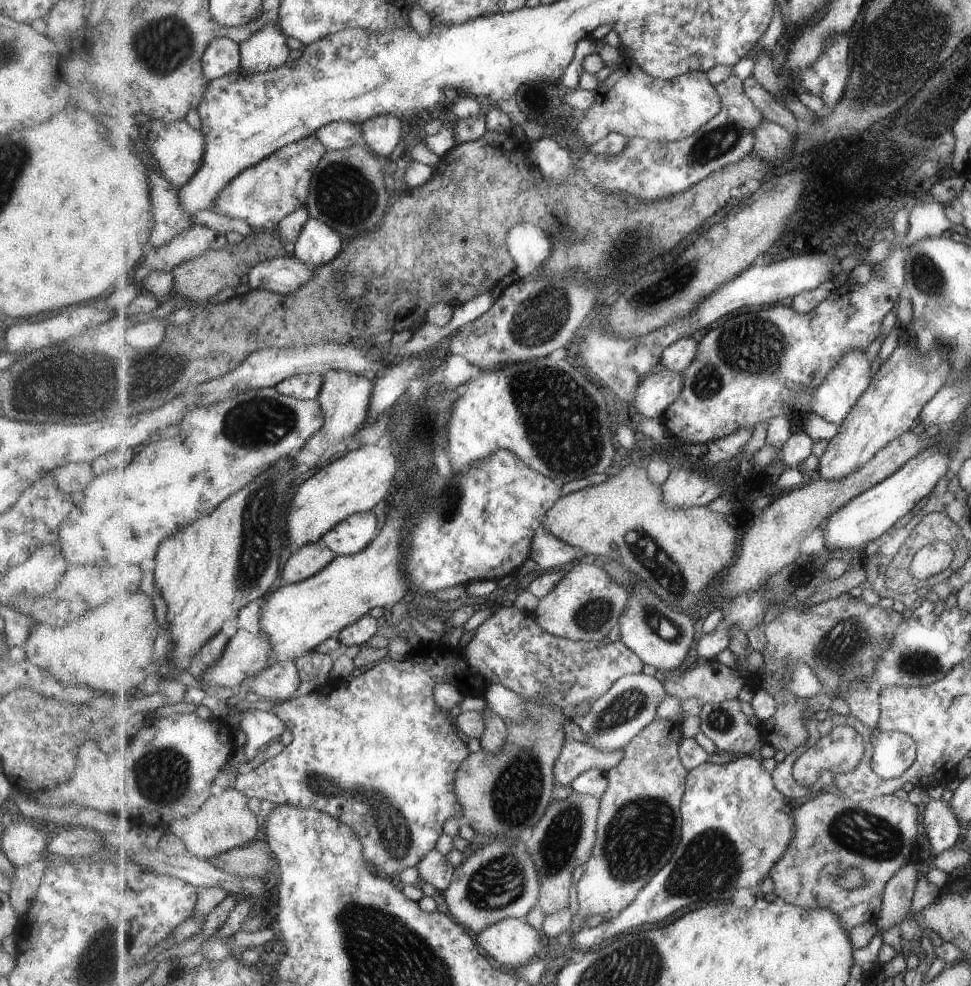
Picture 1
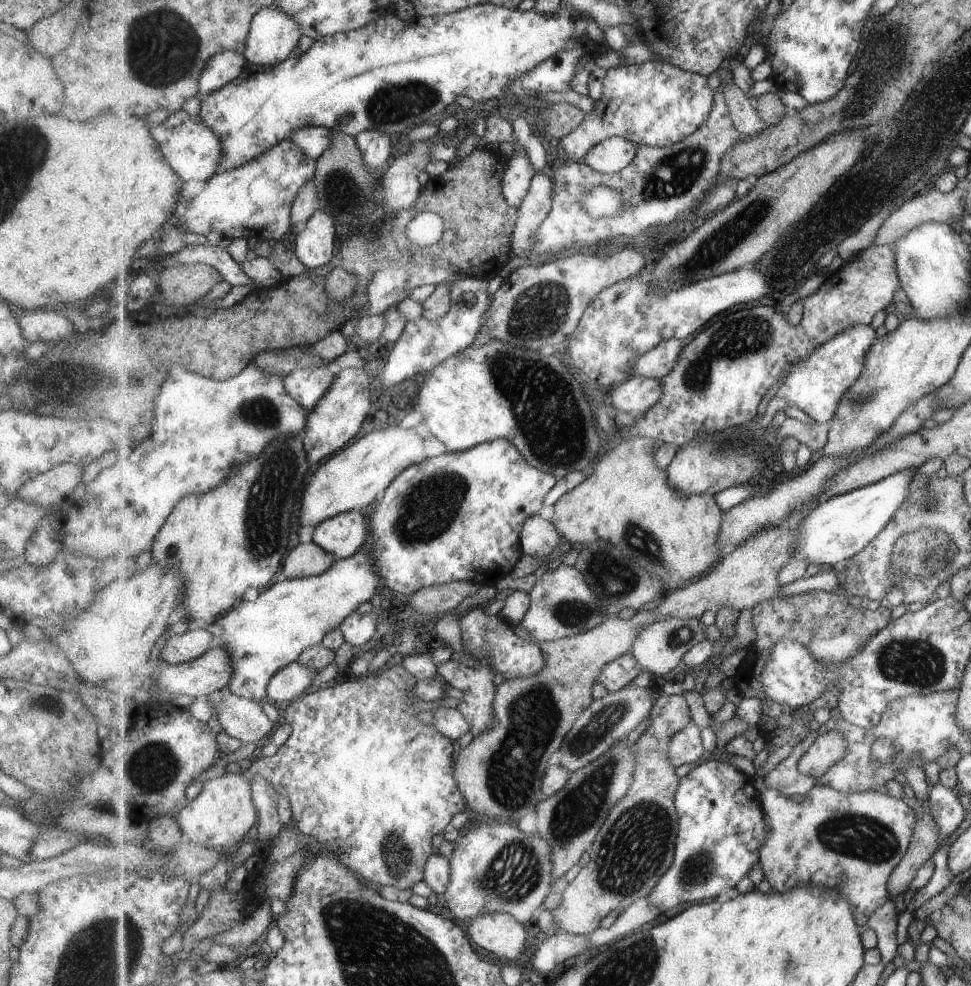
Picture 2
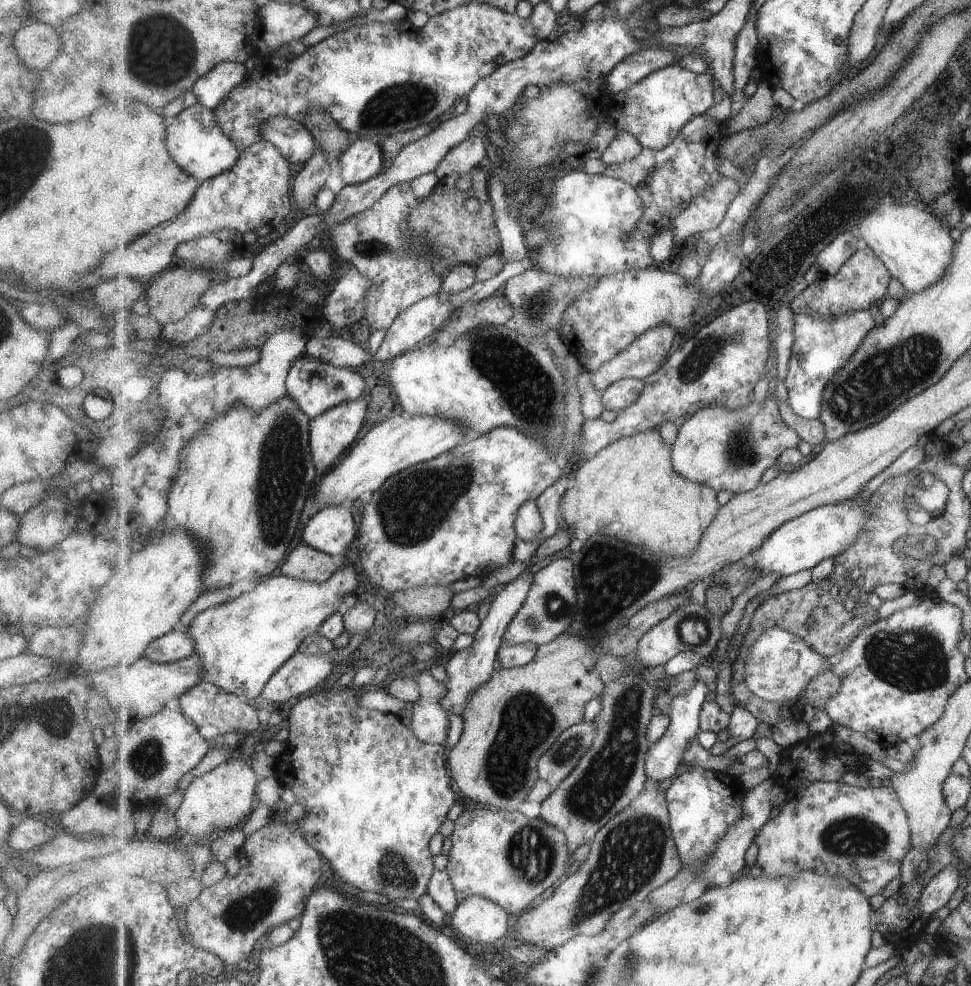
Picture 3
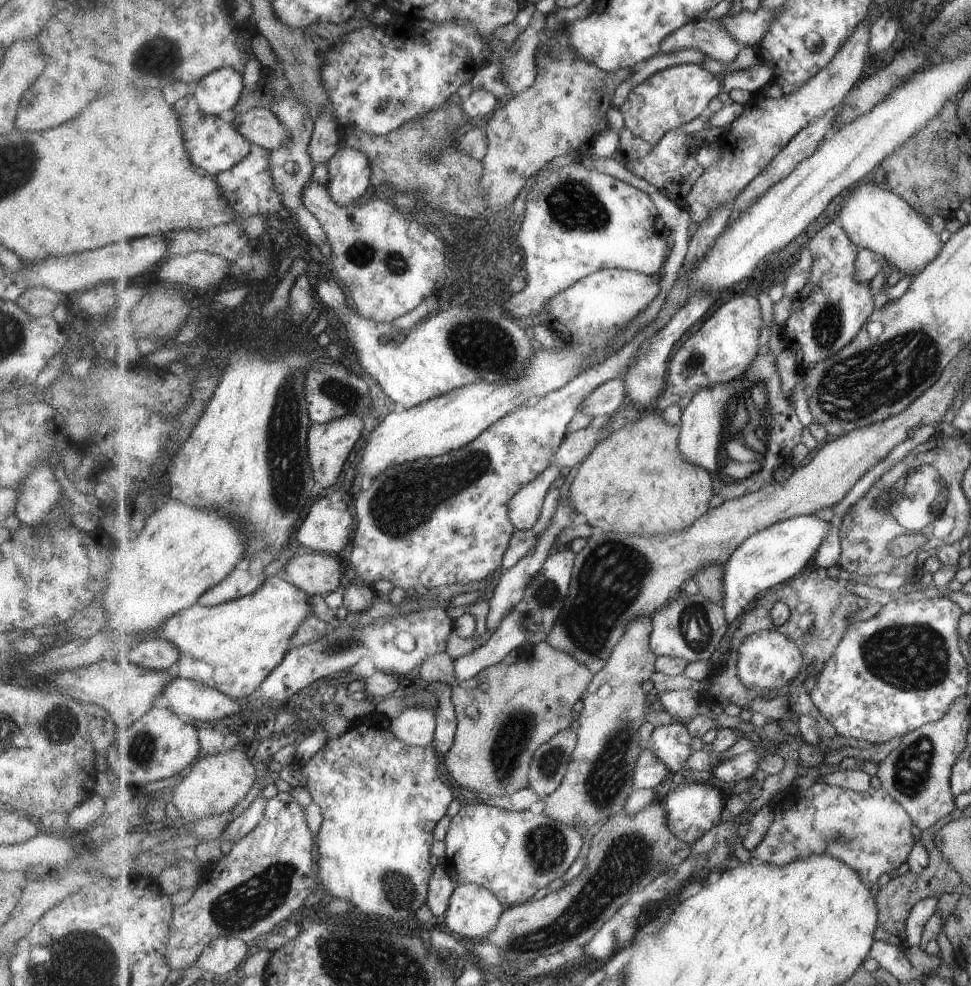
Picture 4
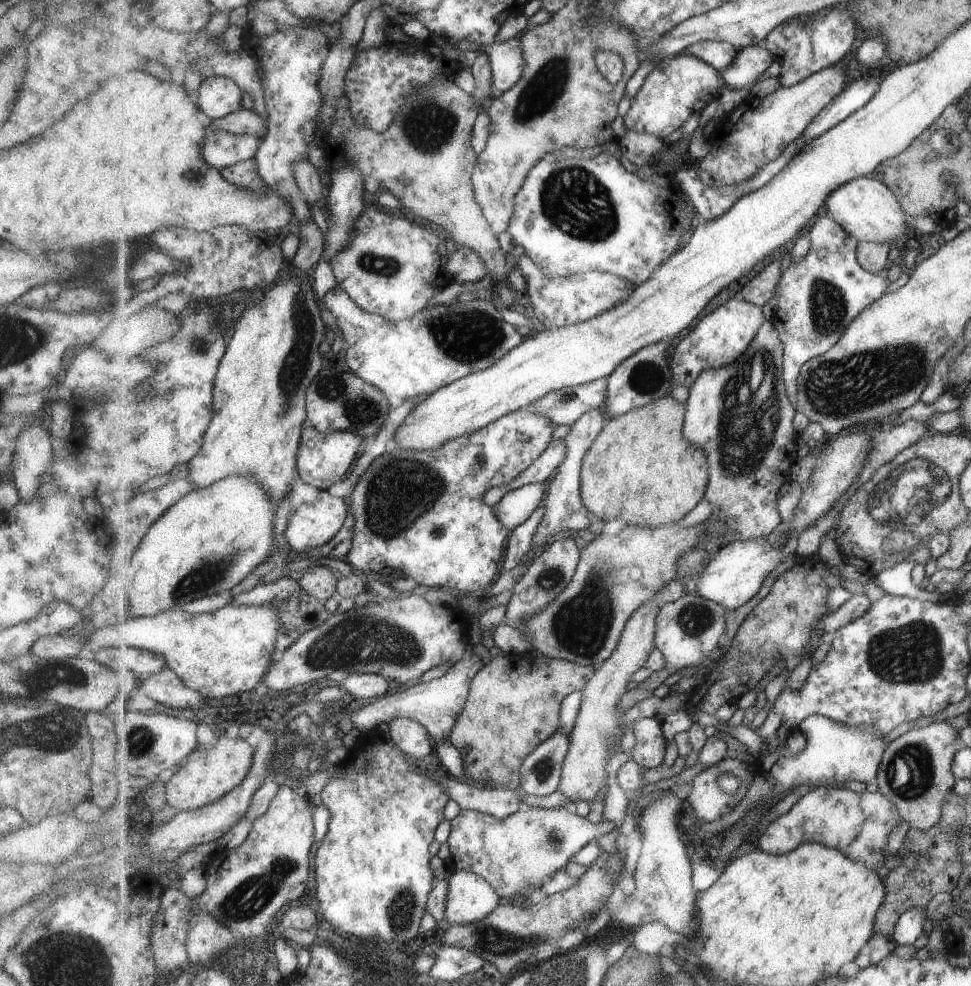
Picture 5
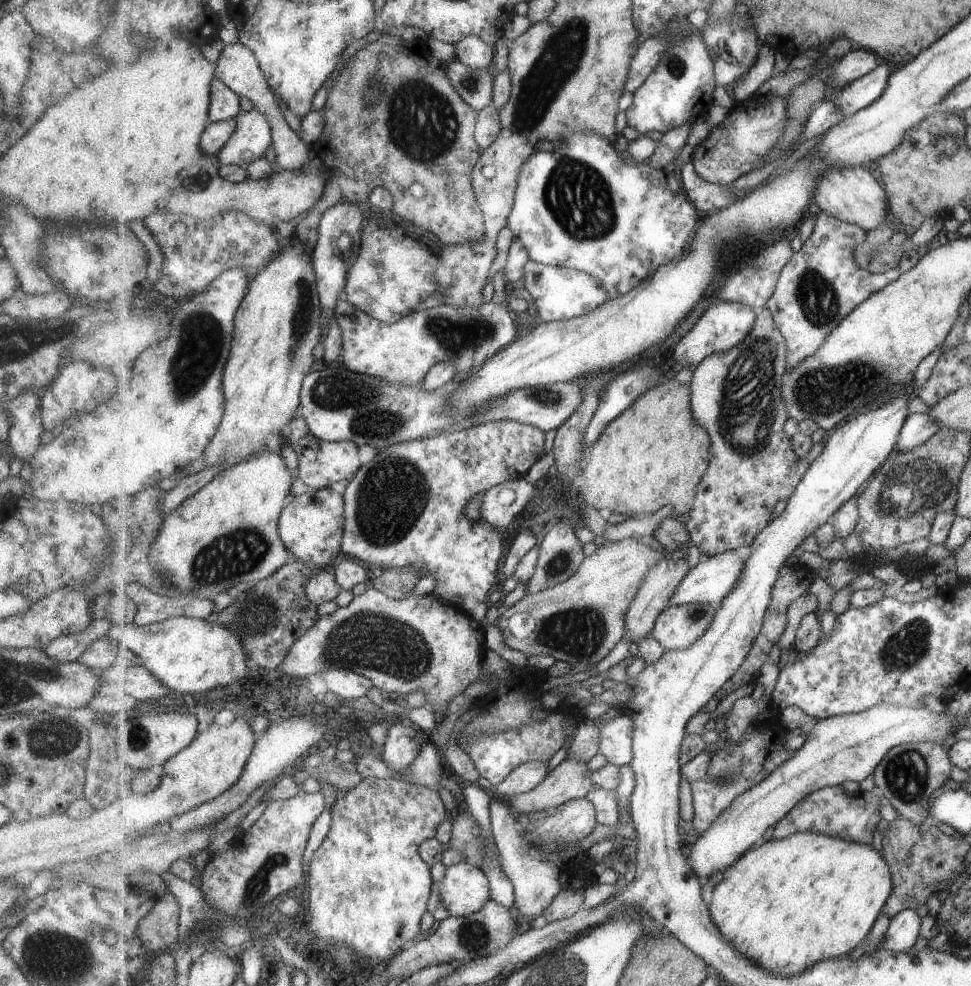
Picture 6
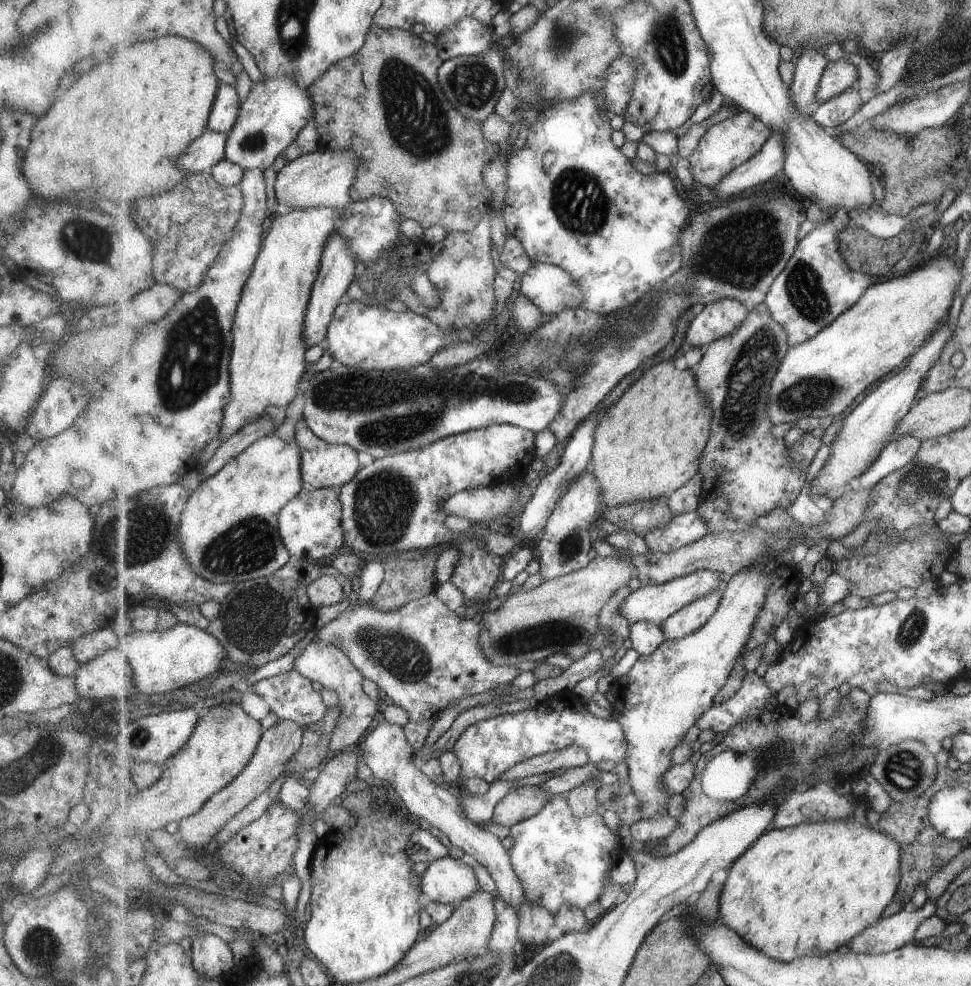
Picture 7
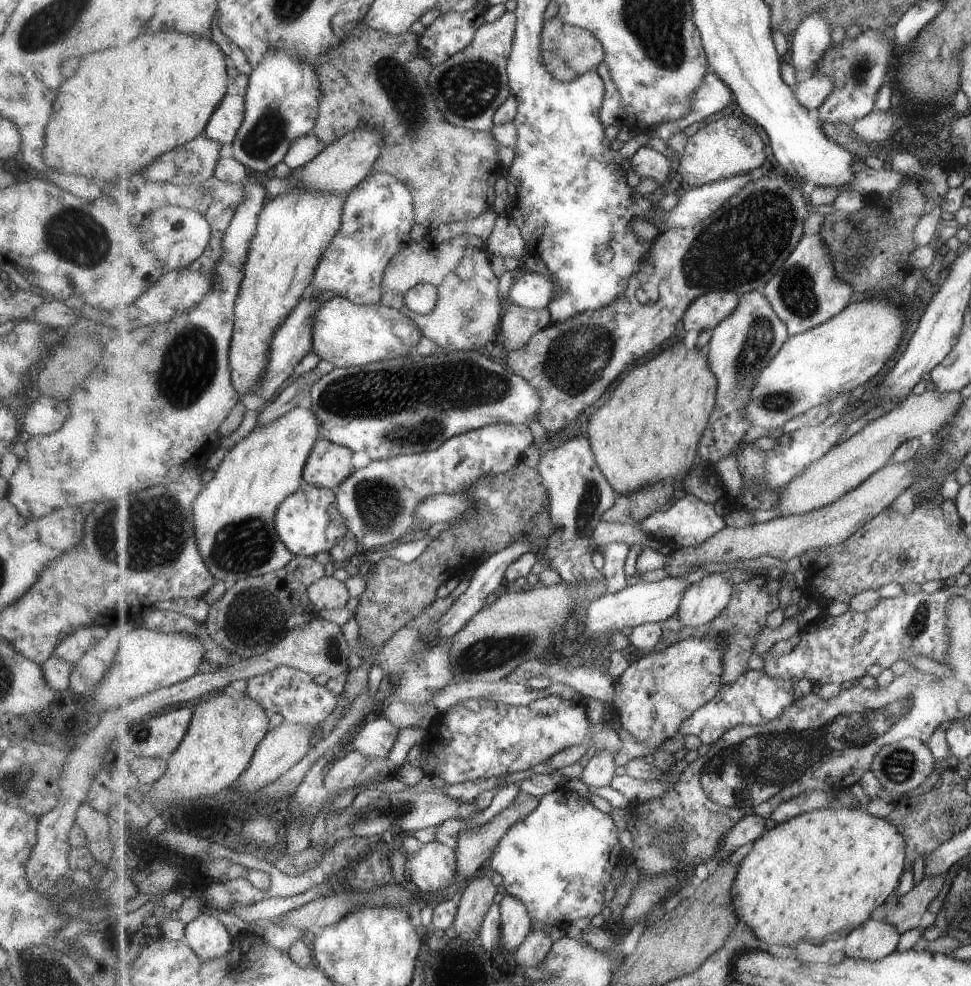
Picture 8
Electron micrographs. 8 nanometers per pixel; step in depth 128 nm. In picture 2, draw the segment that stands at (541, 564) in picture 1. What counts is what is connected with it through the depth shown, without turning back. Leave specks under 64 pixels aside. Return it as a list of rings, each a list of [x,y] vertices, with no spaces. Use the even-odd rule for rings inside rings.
[[[540,515],[530,516],[521,533],[521,548],[525,557],[535,557],[538,563],[551,558],[551,554],[561,546],[561,535],[553,522]]]

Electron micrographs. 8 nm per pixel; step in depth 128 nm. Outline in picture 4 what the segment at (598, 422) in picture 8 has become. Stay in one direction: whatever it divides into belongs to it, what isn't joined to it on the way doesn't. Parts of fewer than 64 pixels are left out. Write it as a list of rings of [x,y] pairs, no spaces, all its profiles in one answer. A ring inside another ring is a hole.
[[[641,410],[637,422],[619,428],[597,444],[595,452],[585,460],[570,486],[570,496],[579,512],[579,518],[594,529],[626,534],[667,534],[689,528],[695,520],[711,510],[711,498],[715,495],[714,478],[703,466],[691,464],[679,448],[681,428],[669,425],[661,412]]]

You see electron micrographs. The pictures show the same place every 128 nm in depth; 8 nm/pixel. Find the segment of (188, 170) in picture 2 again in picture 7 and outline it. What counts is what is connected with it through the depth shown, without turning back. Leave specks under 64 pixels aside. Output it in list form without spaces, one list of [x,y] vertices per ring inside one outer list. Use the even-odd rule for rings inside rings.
[[[288,76],[266,77],[251,86],[241,104],[237,124],[230,130],[226,144],[225,159],[247,169],[271,169],[278,156],[287,146],[297,140],[299,133],[315,118],[311,93]]]

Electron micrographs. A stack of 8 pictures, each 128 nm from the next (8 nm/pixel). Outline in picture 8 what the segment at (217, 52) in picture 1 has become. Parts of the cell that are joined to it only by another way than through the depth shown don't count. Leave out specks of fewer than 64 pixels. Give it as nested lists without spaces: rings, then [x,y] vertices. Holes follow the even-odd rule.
[[[227,94],[211,115],[204,134],[224,144],[226,152],[229,152],[238,135],[239,127],[242,126],[243,116],[245,116],[243,97]]]

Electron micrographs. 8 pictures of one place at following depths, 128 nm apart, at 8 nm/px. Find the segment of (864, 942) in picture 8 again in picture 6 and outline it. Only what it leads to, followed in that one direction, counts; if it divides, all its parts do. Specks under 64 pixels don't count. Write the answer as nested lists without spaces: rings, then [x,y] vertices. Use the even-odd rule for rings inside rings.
[[[913,909],[901,911],[891,921],[882,948],[897,951],[898,953],[913,948],[917,944],[917,940],[919,940],[922,920],[923,918]]]

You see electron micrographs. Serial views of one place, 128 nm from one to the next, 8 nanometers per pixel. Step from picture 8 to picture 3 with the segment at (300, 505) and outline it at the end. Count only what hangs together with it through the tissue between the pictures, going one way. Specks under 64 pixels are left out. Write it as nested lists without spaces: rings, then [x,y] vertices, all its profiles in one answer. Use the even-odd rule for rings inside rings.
[[[325,506],[316,509],[304,528],[304,544],[330,556],[347,556],[357,540],[357,526],[353,512],[347,506]]]

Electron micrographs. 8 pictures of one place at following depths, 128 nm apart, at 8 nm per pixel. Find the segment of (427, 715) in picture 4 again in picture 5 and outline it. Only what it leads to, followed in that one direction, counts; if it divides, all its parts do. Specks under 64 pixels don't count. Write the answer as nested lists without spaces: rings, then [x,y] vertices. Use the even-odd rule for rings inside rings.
[[[397,718],[387,723],[390,738],[403,754],[409,756],[434,756],[435,744],[427,728],[411,718]]]

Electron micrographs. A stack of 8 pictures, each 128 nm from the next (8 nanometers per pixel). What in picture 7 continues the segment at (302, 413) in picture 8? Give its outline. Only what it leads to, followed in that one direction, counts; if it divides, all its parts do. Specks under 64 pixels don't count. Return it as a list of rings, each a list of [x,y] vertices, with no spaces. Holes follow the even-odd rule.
[[[274,434],[261,437],[237,458],[230,460],[214,477],[203,480],[191,492],[182,512],[178,541],[190,566],[199,576],[218,585],[238,585],[271,576],[275,571],[285,569],[286,564],[293,560],[293,555],[280,535],[278,518],[282,508],[302,491],[304,480],[301,451],[295,439],[285,444]]]

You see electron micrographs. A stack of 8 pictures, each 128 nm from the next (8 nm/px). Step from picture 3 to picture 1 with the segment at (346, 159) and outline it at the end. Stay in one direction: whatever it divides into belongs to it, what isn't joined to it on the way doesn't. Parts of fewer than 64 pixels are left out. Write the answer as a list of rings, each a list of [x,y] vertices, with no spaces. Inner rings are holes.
[[[391,114],[375,116],[362,124],[362,138],[371,153],[381,157],[384,161],[391,156],[392,152],[397,150],[403,134],[403,120]]]

